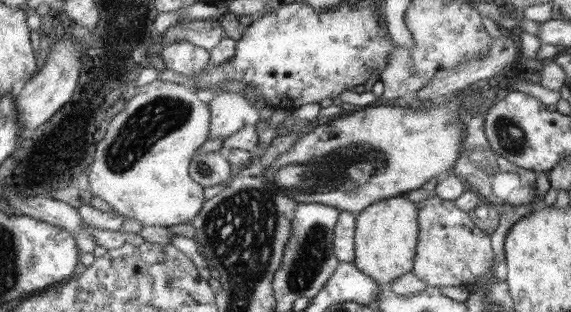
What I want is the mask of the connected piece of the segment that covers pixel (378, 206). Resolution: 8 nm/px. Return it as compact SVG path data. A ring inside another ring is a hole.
M407 194L385 198L368 206L357 214L355 234L355 257L353 263L364 275L372 278L382 288L389 288L396 279L412 272L415 253L418 251L419 211L417 203L410 201Z

